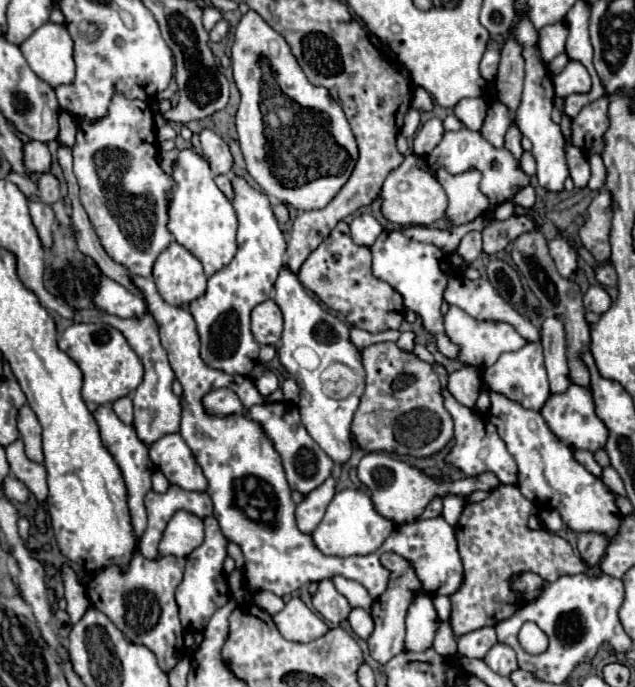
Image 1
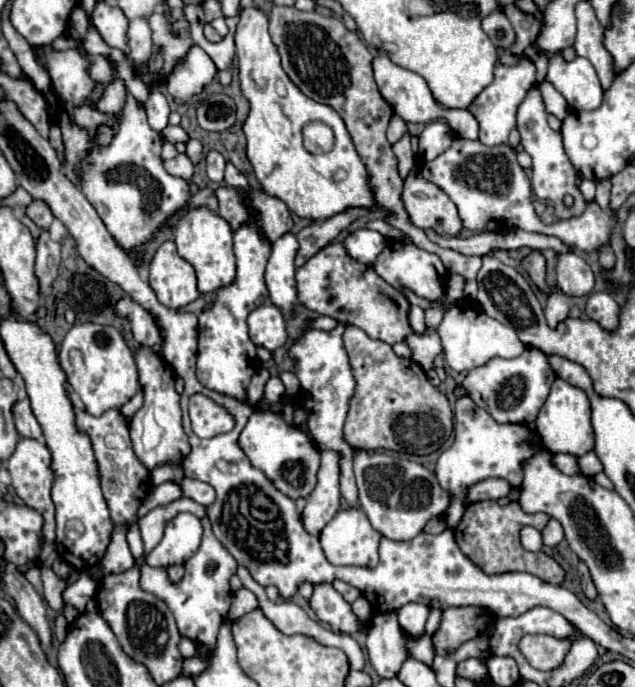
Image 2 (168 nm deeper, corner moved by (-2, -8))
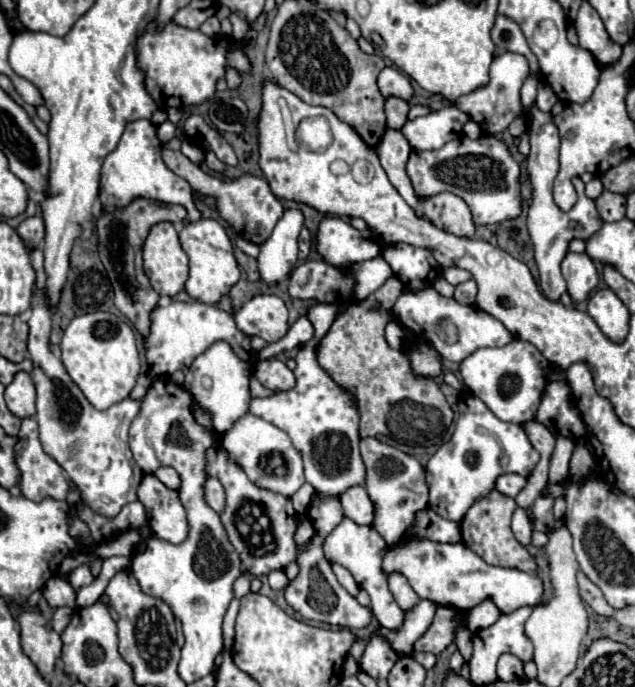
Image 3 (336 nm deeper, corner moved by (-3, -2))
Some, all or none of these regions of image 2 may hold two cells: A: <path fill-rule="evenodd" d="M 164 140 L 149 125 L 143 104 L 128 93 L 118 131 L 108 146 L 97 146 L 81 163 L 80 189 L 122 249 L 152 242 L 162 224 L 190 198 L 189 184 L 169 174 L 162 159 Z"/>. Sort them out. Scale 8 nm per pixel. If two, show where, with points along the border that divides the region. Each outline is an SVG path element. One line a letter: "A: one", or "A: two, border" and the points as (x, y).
A: one

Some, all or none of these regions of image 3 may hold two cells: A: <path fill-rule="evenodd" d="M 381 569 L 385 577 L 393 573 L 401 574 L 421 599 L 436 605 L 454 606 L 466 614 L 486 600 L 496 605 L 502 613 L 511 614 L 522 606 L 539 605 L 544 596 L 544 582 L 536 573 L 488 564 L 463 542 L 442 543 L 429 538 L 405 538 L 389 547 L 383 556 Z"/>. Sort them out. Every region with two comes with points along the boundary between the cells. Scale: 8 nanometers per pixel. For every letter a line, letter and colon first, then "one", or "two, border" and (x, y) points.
A: one

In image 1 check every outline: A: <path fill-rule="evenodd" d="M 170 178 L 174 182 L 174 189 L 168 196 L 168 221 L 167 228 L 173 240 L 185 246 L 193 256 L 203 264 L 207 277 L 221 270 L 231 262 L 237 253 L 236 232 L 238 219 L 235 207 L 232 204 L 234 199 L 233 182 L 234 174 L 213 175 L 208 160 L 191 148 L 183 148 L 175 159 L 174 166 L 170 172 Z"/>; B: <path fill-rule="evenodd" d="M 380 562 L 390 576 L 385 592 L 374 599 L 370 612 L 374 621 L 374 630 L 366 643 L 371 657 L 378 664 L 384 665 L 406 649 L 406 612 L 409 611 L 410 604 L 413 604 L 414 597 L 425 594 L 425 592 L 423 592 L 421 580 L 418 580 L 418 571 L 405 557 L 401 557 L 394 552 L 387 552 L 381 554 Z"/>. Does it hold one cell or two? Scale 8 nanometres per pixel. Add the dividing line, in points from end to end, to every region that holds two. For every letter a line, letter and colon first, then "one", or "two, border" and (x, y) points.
A: two, border (215, 176), (214, 182), (220, 191), (231, 201)
B: one

